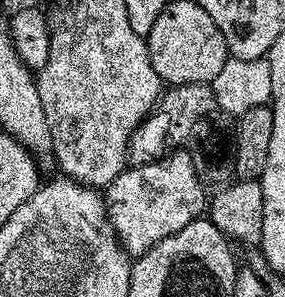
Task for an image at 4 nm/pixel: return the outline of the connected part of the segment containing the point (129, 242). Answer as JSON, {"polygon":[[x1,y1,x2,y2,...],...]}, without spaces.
{"polygon":[[174,150,156,162,130,166,118,174,104,190,106,215,126,253,137,256,160,244,160,240,180,232,184,224,192,224,192,220,203,217,208,206,205,189,189,154,185,150]]}

